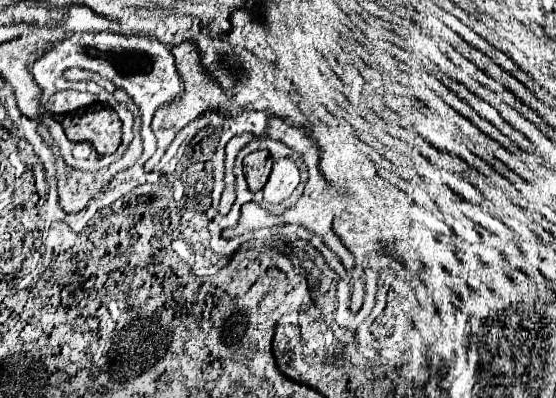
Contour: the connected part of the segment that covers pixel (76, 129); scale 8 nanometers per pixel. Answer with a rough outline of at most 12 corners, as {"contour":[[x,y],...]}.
{"contour":[[104,103],[68,113],[70,141],[88,141],[100,155],[122,143],[122,121]]}

